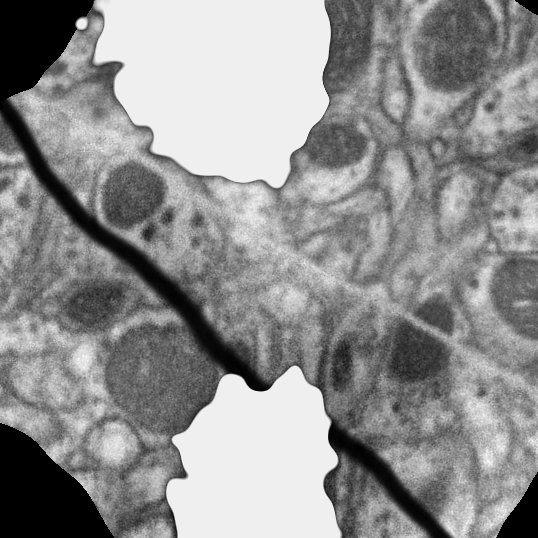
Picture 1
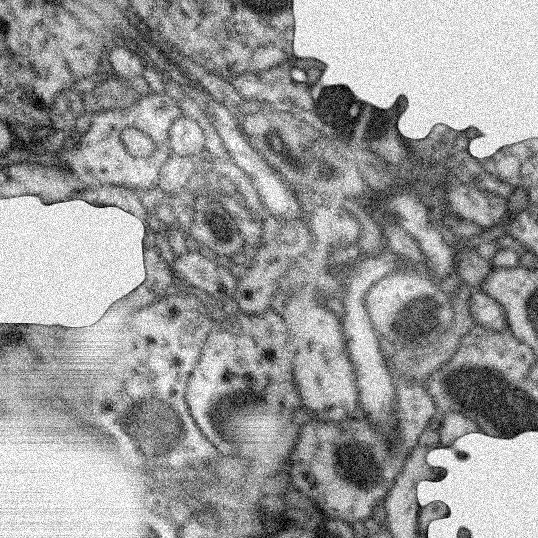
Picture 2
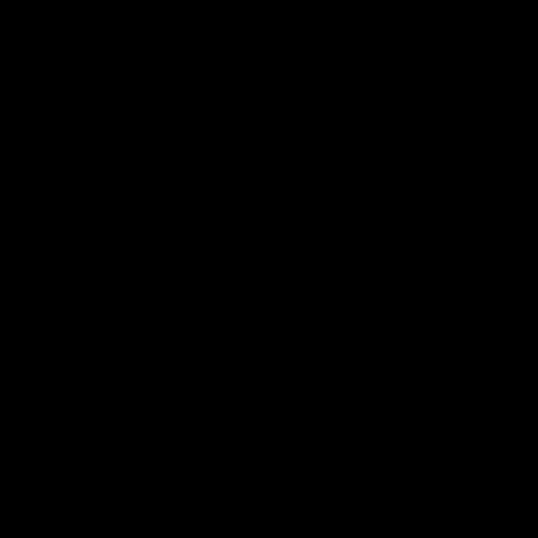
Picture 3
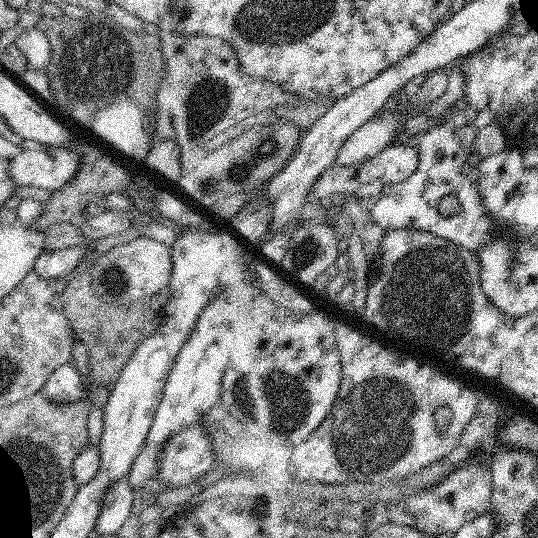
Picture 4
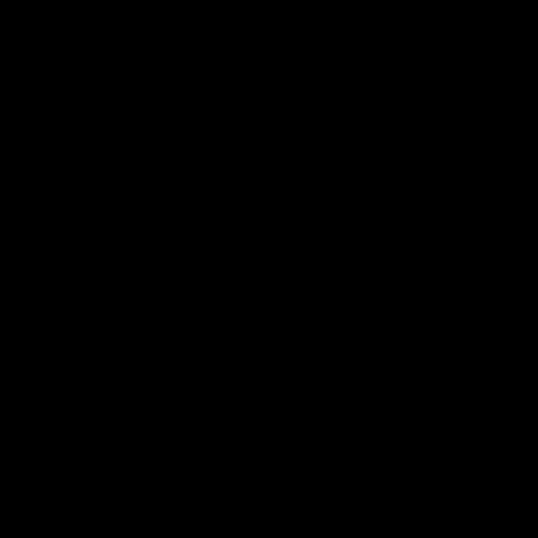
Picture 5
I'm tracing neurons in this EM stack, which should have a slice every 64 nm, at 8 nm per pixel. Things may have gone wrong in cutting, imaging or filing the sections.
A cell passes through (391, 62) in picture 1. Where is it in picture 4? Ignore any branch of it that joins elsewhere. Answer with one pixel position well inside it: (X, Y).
(61, 263)

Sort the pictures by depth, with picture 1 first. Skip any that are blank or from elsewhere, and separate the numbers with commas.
1, 2, 4

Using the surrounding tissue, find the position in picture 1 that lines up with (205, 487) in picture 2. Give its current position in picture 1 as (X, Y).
(62, 162)

